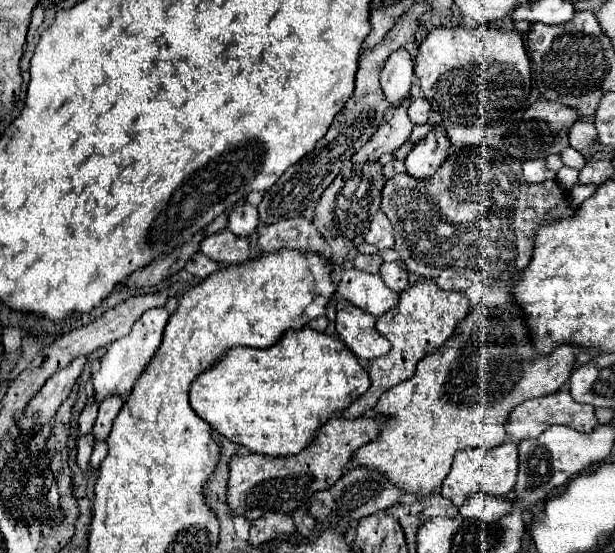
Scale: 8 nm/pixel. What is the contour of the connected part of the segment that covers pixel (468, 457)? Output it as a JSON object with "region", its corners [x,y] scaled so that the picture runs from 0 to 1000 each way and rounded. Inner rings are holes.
{"region":[[[816,801],[807,812],[761,812],[761,816],[745,816],[738,823],[735,852],[719,873],[719,899],[732,902],[735,910],[748,913],[754,902],[764,895],[784,888],[797,895],[823,895],[836,884],[839,877],[839,855],[842,855],[842,805],[839,801]]]}

